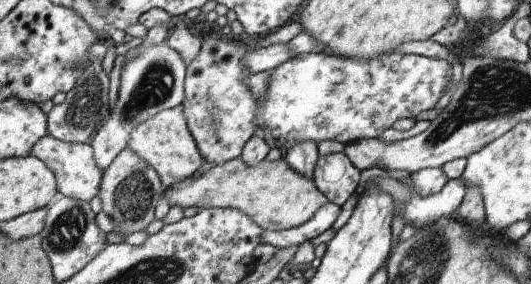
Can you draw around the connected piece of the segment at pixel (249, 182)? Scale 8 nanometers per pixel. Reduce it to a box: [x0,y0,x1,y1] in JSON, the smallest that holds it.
[165,157,330,231]

